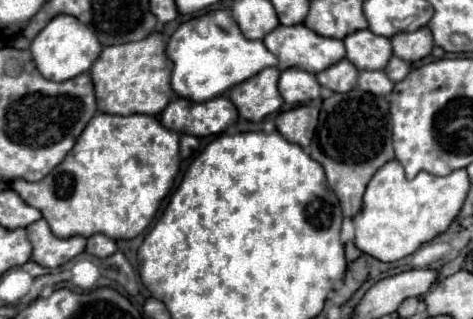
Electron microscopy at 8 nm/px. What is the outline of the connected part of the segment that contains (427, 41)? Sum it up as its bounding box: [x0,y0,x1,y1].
[390,27,434,63]

